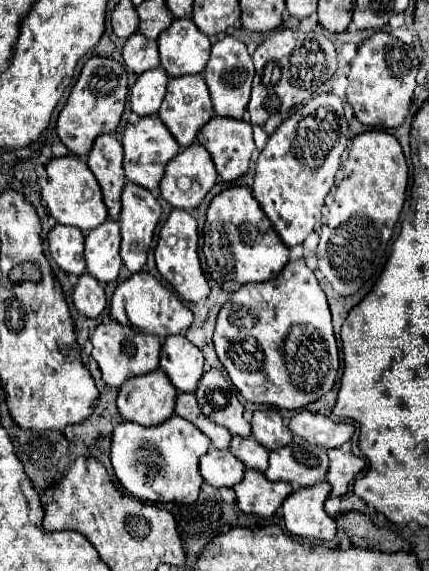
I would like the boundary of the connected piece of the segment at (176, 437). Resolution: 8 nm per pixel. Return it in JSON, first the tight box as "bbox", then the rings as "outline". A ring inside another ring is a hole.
{"bbox":[110,414,210,504],"outline":[[[172,414],[164,424],[140,426],[120,422],[112,432],[110,460],[122,488],[144,502],[194,504],[204,482],[198,472],[198,460],[208,452],[210,440],[188,420]]]}

